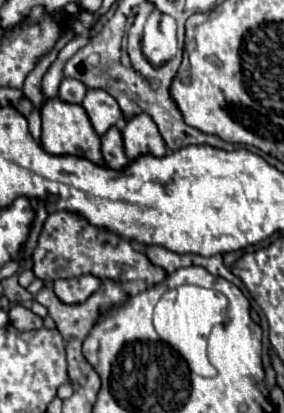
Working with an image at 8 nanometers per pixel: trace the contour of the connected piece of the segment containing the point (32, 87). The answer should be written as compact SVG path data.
M70 29L64 30L61 38L56 43L53 50L48 53L43 59L41 59L35 68L30 72L30 74L26 77L24 85L23 85L23 94L24 98L31 100L32 104L36 108L41 108L45 101L45 97L43 96L41 90L41 81L42 76L47 72L48 68L52 65L52 63L56 60L58 56L58 52L62 50L62 48L71 40L70 39Z

